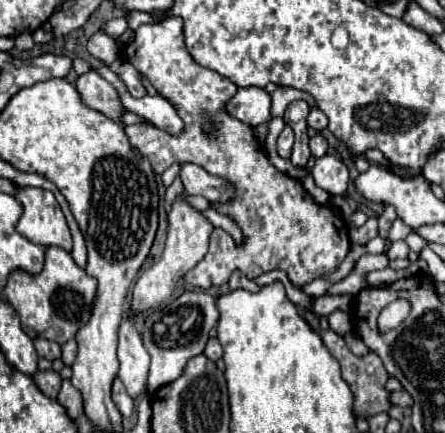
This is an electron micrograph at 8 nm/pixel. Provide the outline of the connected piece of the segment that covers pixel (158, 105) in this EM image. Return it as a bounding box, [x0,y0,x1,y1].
[96,66,184,136]

